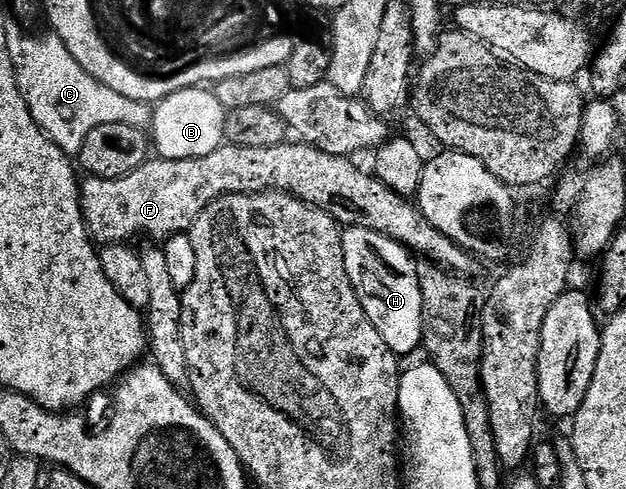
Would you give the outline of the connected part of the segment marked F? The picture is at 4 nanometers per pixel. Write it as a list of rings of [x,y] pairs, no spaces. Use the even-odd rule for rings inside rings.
[[[228,141],[224,146],[214,149],[214,153],[206,153],[206,157],[189,159],[152,157],[126,177],[85,178],[80,188],[80,204],[84,210],[84,223],[88,226],[88,233],[97,244],[124,245],[132,241],[135,235],[148,235],[144,237],[152,241],[163,241],[172,235],[191,232],[200,211],[209,207],[216,199],[222,198],[223,195],[256,195],[260,191],[283,191],[286,195],[294,195],[304,203],[310,204],[311,207],[322,209],[345,228],[361,227],[388,235],[396,243],[408,248],[409,252],[423,257],[429,263],[437,263],[448,271],[455,271],[457,275],[471,276],[473,274],[471,271],[478,266],[473,256],[454,241],[450,241],[446,233],[442,233],[430,223],[411,198],[394,193],[382,180],[377,179],[375,174],[368,172],[367,175],[351,158],[322,153],[322,149],[299,141],[293,143],[285,141],[274,145],[273,148],[248,148]]]

